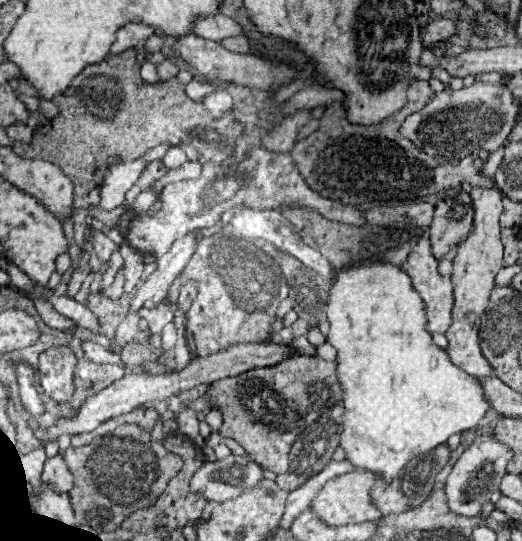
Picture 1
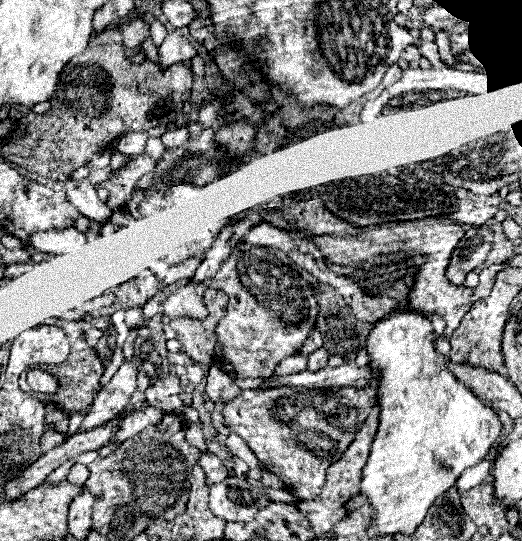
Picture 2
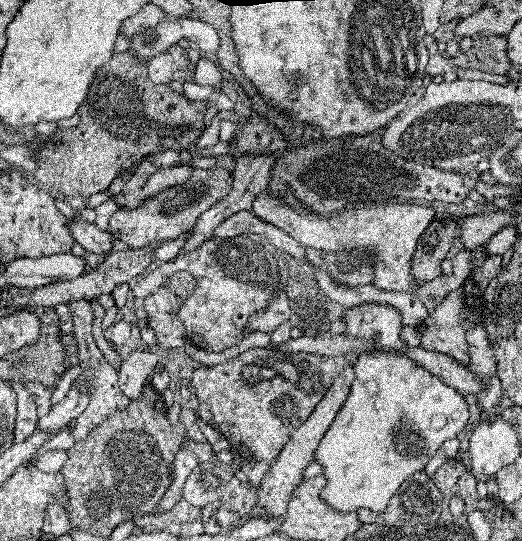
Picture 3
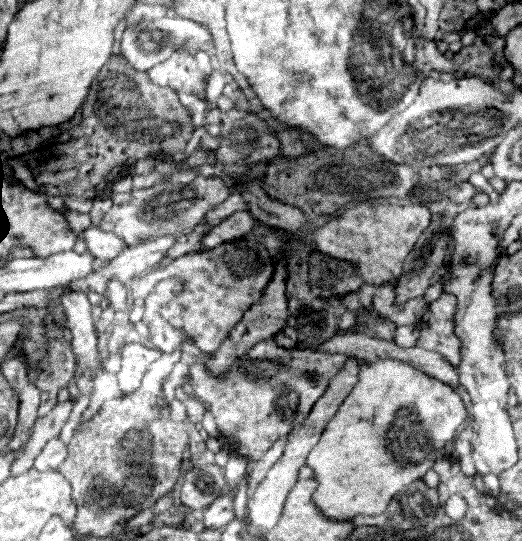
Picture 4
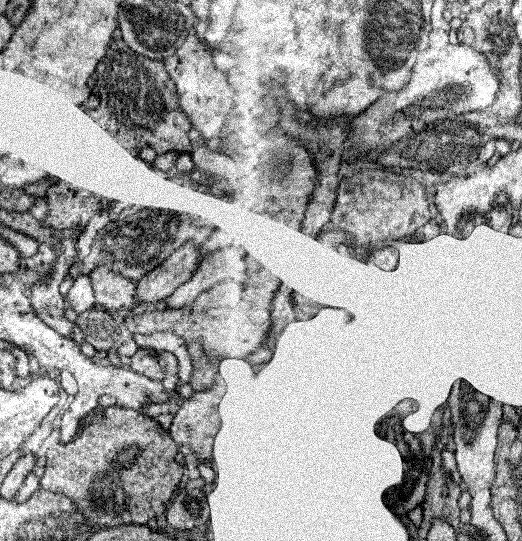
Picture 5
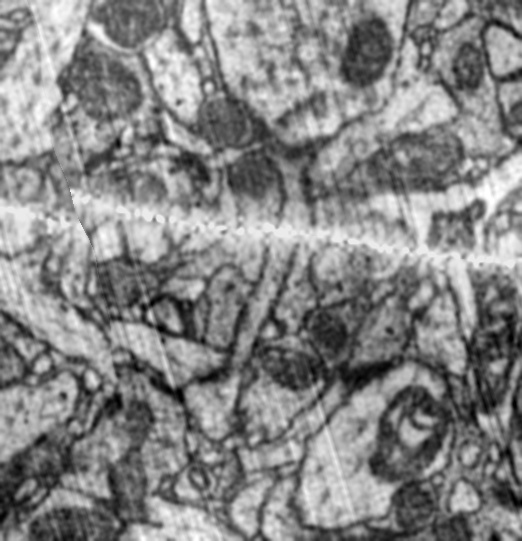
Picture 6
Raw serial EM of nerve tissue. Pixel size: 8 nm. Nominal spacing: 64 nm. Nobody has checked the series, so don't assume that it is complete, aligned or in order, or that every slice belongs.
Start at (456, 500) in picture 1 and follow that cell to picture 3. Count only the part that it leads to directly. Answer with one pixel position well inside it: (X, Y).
(494, 444)

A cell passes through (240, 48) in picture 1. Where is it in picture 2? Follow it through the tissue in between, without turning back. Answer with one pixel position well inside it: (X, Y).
(180, 14)

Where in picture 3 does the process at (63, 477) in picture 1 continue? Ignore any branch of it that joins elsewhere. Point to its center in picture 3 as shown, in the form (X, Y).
(56, 523)

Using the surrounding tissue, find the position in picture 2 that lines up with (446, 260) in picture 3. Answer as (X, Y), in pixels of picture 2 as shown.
(472, 274)

